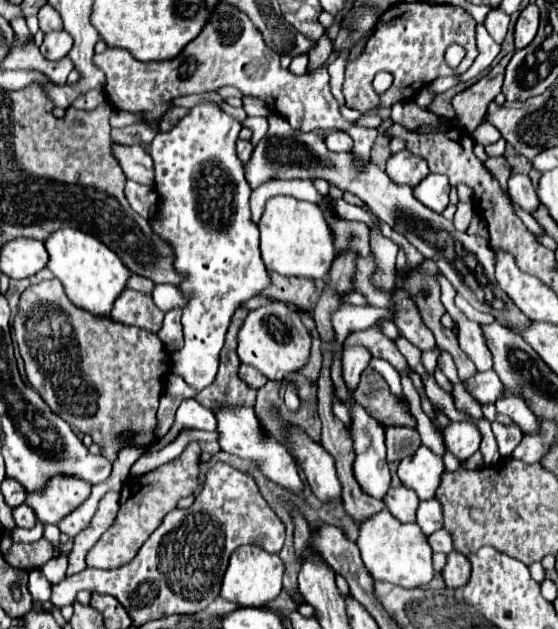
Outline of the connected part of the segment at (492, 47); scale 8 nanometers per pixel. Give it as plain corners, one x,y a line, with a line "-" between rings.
478,24
476,26
476,42
478,42
478,58
474,60
474,64
464,72
464,74
460,74
460,82
468,82
468,80
472,80
474,76
478,76
482,70
486,70
490,64
492,64
492,60
498,56
498,52
500,52
500,46
492,40
492,36
486,32
486,28
482,26
482,24

